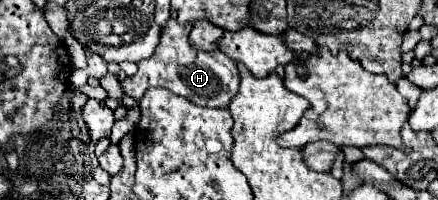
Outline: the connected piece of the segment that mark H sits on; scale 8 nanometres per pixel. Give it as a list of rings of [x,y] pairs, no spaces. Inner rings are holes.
[[[167,21],[161,29],[161,39],[155,53],[149,59],[139,61],[139,71],[133,77],[121,81],[125,95],[139,101],[149,87],[165,87],[175,95],[181,95],[189,101],[195,101],[201,107],[227,107],[233,95],[239,89],[239,71],[237,63],[223,55],[219,49],[203,53],[189,45],[191,25],[179,25],[177,21]]]

